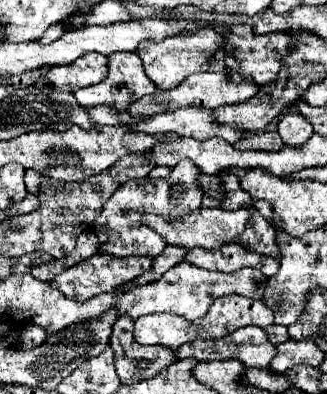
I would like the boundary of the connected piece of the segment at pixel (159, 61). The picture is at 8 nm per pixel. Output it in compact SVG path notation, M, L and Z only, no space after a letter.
M203 27L201 31L193 31L193 35L173 35L173 39L163 39L161 43L153 43L151 39L137 47L137 55L143 61L145 75L159 89L173 89L185 77L193 73L205 71L223 71L225 69L225 53L223 53L223 37L215 33L211 27Z

